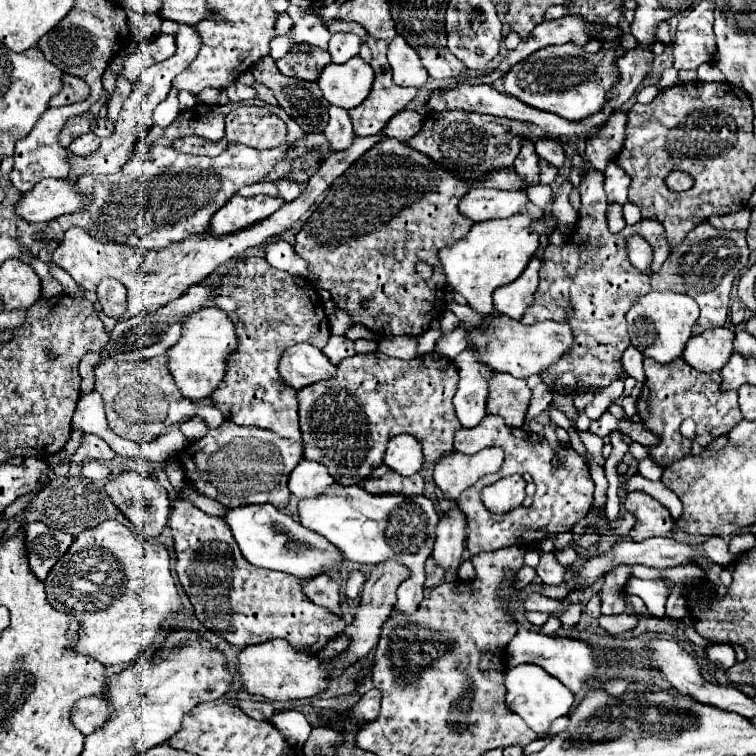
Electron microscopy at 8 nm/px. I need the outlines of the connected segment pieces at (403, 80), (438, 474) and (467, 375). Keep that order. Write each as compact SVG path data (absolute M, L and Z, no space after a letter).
M397 35L389 43L387 59L389 59L389 65L391 65L393 81L401 87L421 87L429 79L427 69L419 61L417 51L413 47L409 47L407 41L403 41L401 35Z
M497 447L483 449L475 455L451 453L435 463L433 477L443 491L443 499L457 501L457 497L469 489L483 475L499 471L503 465L503 451Z
M467 347L463 353L459 353L455 357L455 365L461 377L457 395L453 399L455 413L461 427L473 429L487 415L487 383L493 371L477 361L473 347Z

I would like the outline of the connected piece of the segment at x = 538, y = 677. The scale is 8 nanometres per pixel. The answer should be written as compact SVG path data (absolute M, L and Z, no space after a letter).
M529 663L509 667L505 673L505 685L507 685L507 707L511 709L511 713L519 715L535 733L543 733L557 717L567 715L573 707L573 693L539 665Z

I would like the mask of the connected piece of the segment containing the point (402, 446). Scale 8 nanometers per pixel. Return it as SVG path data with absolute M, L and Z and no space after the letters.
M395 435L385 451L385 465L403 477L411 477L423 467L423 453L413 435Z

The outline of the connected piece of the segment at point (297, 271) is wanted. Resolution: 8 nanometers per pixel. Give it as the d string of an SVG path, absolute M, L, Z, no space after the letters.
M275 241L275 243L269 243L267 249L265 249L265 259L271 267L275 269L281 269L281 271L287 271L287 273L293 273L293 275L299 275L299 277L309 277L309 269L307 269L307 263L295 253L293 245L287 243L287 241Z

